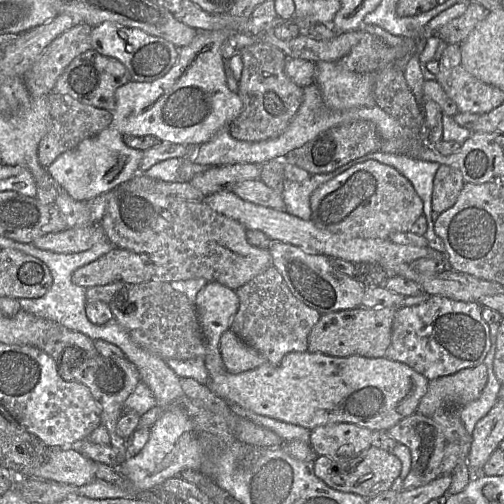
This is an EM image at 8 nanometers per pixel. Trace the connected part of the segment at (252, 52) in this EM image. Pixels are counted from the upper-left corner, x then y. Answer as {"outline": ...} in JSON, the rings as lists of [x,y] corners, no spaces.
{"outline":[[[263,40],[239,50],[243,68],[238,81],[238,95],[243,107],[228,124],[230,135],[249,142],[274,139],[282,134],[295,117],[302,99],[303,88],[296,85],[285,73],[287,56],[276,46]]]}

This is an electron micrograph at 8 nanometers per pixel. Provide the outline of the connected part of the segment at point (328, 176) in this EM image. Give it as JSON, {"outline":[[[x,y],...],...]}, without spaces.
{"outline":[[[334,171],[311,175],[308,180],[298,183],[285,178],[281,195],[285,203],[285,212],[302,220],[310,221],[310,197],[325,182],[334,178]]]}

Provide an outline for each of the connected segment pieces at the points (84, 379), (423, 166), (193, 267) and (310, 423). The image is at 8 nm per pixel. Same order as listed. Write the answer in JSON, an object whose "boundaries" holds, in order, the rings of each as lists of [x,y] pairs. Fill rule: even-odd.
{"boundaries":[[[[62,329],[55,336],[47,339],[40,349],[55,359],[57,363],[61,361],[59,374],[64,380],[79,382],[89,388],[93,398],[101,407],[101,425],[108,431],[110,446],[122,456],[124,462],[126,460],[125,439],[116,433],[116,425],[123,411],[126,399],[132,394],[140,381],[140,373],[137,367],[125,358],[106,358],[100,356],[92,339],[80,332],[69,329]],[[63,351],[79,353],[79,365],[76,365],[77,356],[68,358],[71,366],[78,368],[78,371],[73,374],[70,373],[64,364],[65,357],[62,356]]],[[[381,151],[369,153],[368,160],[391,166],[407,178],[423,202],[423,215],[426,220],[431,219],[433,180],[440,166],[439,163]]],[[[128,181],[109,191],[109,202],[100,221],[106,238],[116,247],[146,254],[155,266],[153,280],[172,282],[203,278],[234,291],[272,266],[268,248],[257,248],[246,239],[247,228],[238,221],[216,212],[203,201],[191,201],[161,193],[132,188]]],[[[291,352],[279,365],[268,362],[245,372],[224,372],[213,376],[207,384],[226,402],[237,403],[256,414],[313,430],[332,423],[351,423],[371,431],[387,431],[402,419],[416,412],[428,389],[429,380],[408,365],[387,357],[368,358],[358,355],[333,357],[322,353]]]]}

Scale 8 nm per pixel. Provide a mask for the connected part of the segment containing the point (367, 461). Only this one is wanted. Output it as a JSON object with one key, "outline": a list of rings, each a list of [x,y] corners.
{"outline":[[[374,446],[365,449],[346,463],[338,463],[326,456],[317,456],[313,462],[314,474],[327,486],[344,493],[357,494],[365,499],[392,489],[401,473],[401,461],[391,452]]]}

